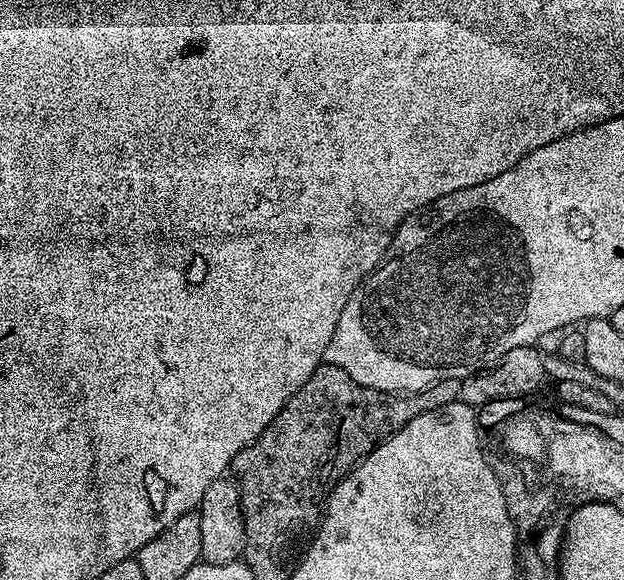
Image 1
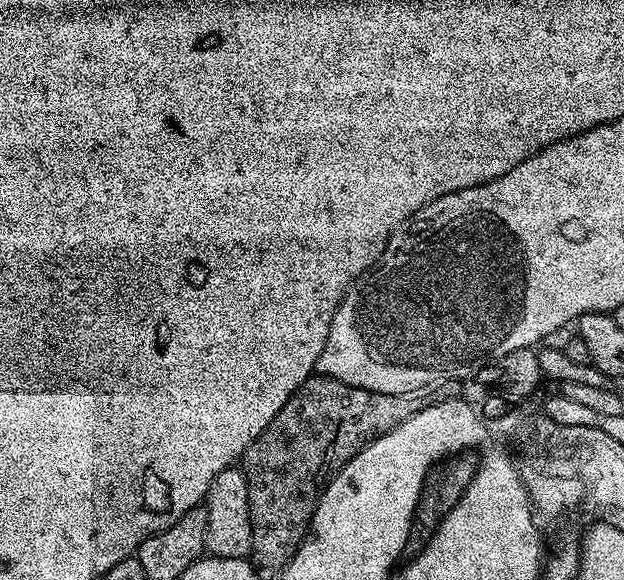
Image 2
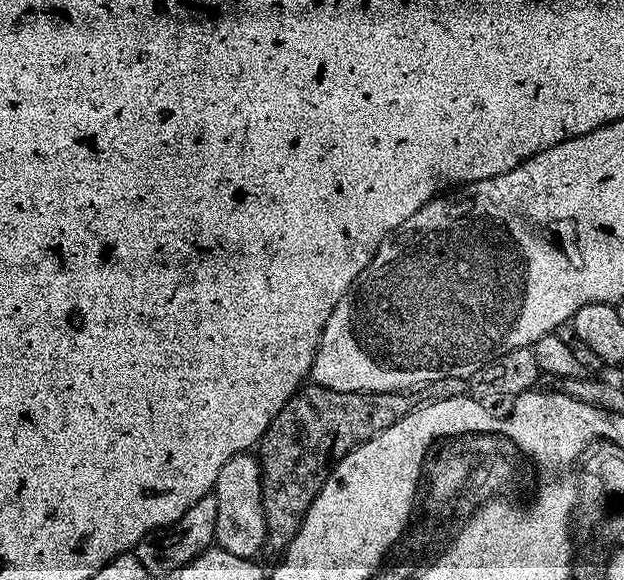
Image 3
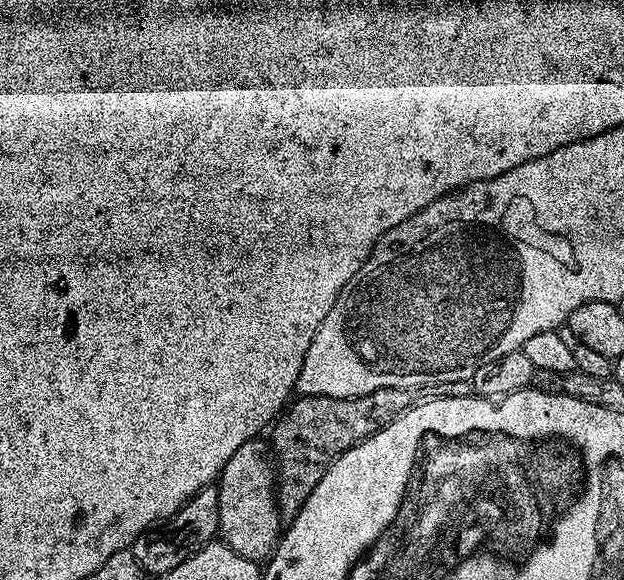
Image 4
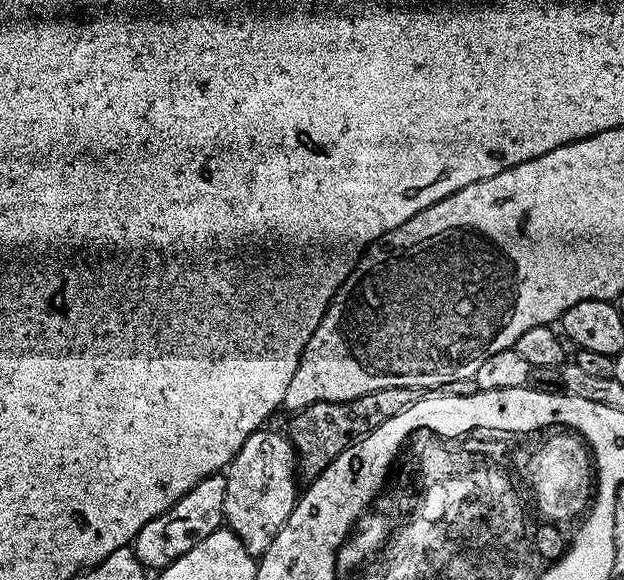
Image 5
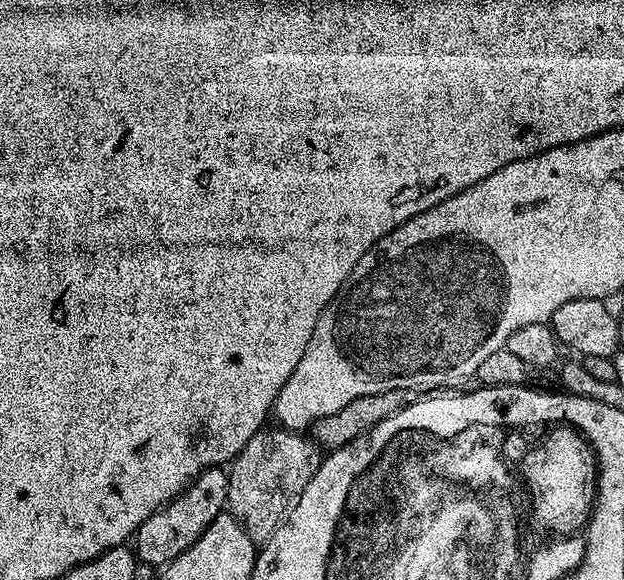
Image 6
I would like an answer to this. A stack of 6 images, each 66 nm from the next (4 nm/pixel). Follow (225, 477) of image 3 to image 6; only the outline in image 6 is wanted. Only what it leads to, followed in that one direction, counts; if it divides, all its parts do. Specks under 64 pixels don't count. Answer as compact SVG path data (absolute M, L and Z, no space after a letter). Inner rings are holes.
M268 426L254 434L230 461L227 511L243 526L258 546L276 533L290 505L306 490L322 459L315 439L303 440L301 433L279 426Z

